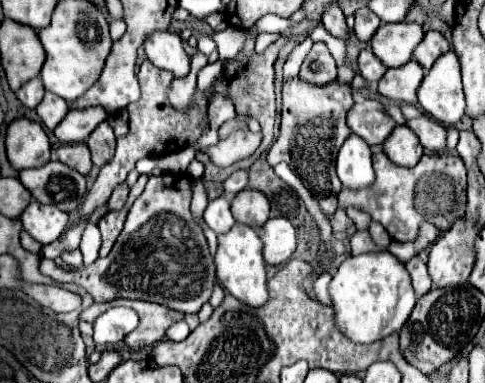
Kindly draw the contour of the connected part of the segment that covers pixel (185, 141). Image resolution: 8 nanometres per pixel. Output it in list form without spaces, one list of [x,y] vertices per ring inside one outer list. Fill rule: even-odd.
[[[145,60],[141,64],[141,68],[139,68],[137,78],[139,78],[139,84],[141,84],[141,98],[127,108],[129,110],[129,134],[125,138],[117,140],[117,152],[115,152],[113,160],[107,166],[101,168],[93,188],[87,192],[87,196],[83,198],[81,206],[77,208],[77,214],[81,214],[81,216],[89,216],[95,206],[107,202],[111,192],[113,192],[113,188],[125,182],[127,174],[135,168],[137,160],[141,160],[145,156],[157,156],[157,154],[173,152],[173,150],[167,150],[163,146],[191,146],[191,144],[195,144],[199,134],[203,134],[199,124],[201,124],[201,118],[203,120],[207,118],[207,104],[211,100],[211,94],[199,94],[197,92],[195,106],[187,114],[179,114],[167,102],[167,86],[173,80],[171,72],[161,70],[161,68],[153,66],[149,60]]]

